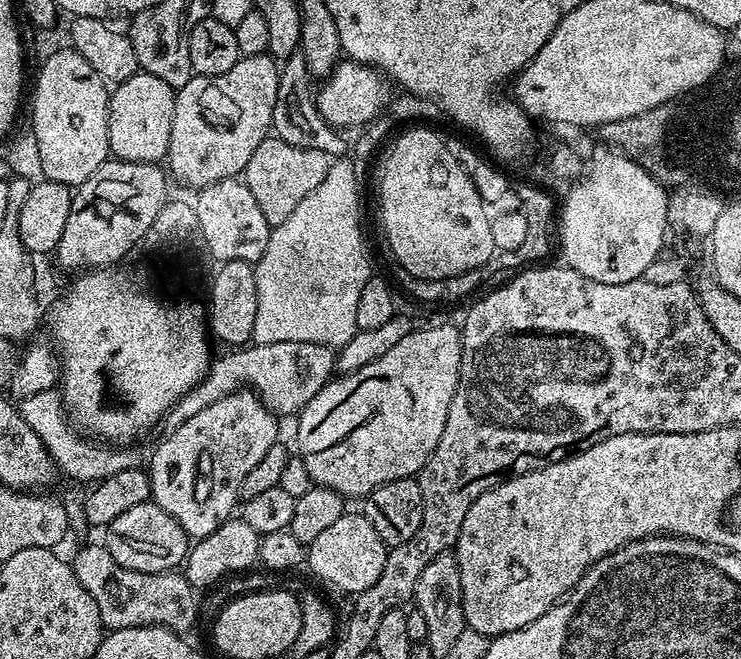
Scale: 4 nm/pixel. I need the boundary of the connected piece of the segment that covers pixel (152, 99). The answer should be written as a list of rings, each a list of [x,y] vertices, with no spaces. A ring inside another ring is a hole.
[[[137,71],[126,82],[115,85],[108,97],[108,150],[115,159],[126,162],[160,164],[170,146],[170,126],[174,122],[176,92],[154,78],[154,74]]]

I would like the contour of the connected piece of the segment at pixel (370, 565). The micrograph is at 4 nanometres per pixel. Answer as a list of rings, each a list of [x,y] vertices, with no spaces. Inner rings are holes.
[[[345,514],[327,530],[322,530],[314,542],[307,544],[306,568],[322,583],[328,584],[329,589],[355,594],[366,590],[366,586],[374,586],[374,581],[382,575],[382,566],[386,566],[388,549],[364,515]]]

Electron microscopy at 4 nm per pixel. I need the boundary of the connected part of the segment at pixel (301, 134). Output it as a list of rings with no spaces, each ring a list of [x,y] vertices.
[[[297,50],[285,59],[280,66],[278,93],[274,102],[274,114],[272,115],[273,133],[290,144],[290,146],[299,146],[302,149],[322,150],[330,158],[345,157],[350,150],[349,141],[345,141],[343,136],[332,125],[325,122],[320,112],[317,110],[314,86],[312,88],[312,77],[306,70],[306,60]]]

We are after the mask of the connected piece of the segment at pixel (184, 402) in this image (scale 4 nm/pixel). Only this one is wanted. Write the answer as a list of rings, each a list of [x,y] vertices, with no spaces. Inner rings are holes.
[[[252,342],[225,352],[228,352],[225,356],[217,355],[213,359],[208,366],[208,373],[167,412],[169,429],[194,418],[194,414],[206,410],[210,402],[244,389],[269,408],[273,416],[295,417],[304,409],[306,402],[310,402],[310,398],[314,398],[314,394],[318,394],[318,390],[322,390],[322,386],[333,379],[336,372],[336,352],[314,342]]]

